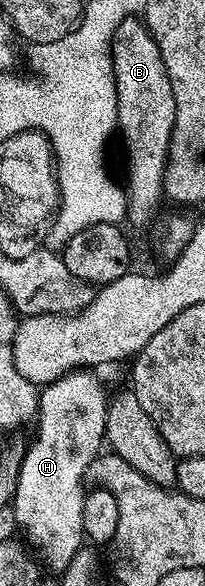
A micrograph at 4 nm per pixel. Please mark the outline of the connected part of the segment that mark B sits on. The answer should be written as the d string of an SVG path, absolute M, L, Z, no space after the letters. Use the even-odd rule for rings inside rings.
M138 17L126 18L124 22L119 23L115 38L111 42L111 59L113 60L113 72L115 73L115 87L117 88L117 138L123 141L123 158L127 161L127 182L125 178L125 189L127 192L127 212L126 221L132 222L135 226L143 226L155 214L155 209L159 206L159 201L164 201L163 177L167 167L167 155L171 153L171 133L175 127L175 101L173 100L173 84L165 72L165 60L161 60L161 52L149 32L146 21Z

